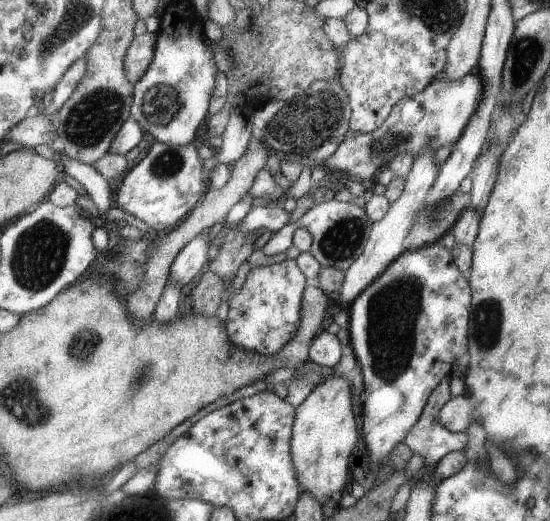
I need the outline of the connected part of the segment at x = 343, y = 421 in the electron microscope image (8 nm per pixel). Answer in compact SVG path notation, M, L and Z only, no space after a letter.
M343 376L327 377L312 393L295 407L294 435L291 439L292 460L296 466L302 492L310 492L320 504L346 488L348 456L358 442L358 426L350 402L350 384Z

